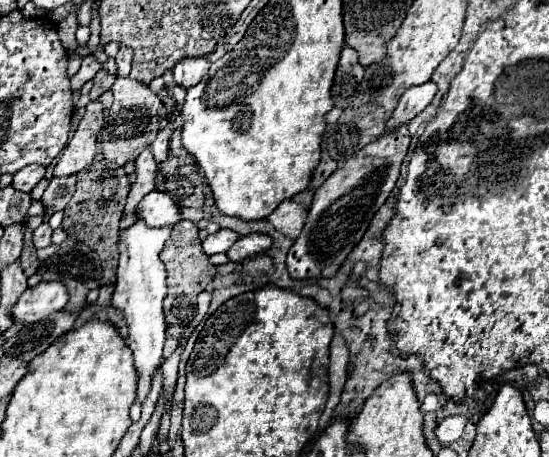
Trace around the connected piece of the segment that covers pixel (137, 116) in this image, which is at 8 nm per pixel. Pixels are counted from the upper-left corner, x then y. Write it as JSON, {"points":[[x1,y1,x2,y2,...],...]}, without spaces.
{"points":[[117,76,111,92,113,92,115,100,109,110,105,128,101,132,101,150,103,150,103,156,107,162,115,162,117,166,125,166,129,160,135,160,157,138,157,132,161,130,159,110,165,106,159,100,159,96,149,90,147,84,131,80,131,78]]}

